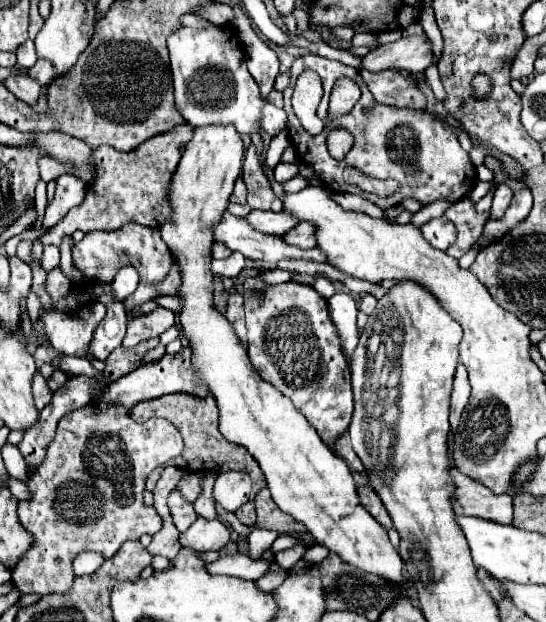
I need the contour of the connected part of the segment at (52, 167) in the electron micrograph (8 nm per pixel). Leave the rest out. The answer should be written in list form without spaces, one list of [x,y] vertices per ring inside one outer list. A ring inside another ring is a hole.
[[[41,155],[39,157],[39,173],[41,173],[41,179],[45,179],[47,183],[57,179],[61,175],[61,171],[73,171],[73,165],[61,163],[51,155]]]

